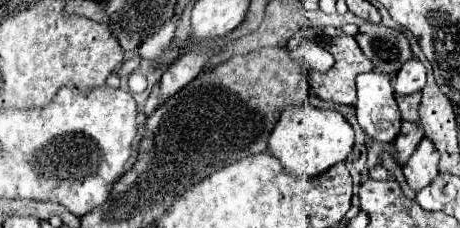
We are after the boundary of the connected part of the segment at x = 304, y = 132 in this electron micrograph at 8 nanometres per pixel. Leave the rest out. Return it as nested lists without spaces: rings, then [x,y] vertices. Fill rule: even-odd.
[[[298,107],[294,111],[286,109],[268,137],[268,151],[282,163],[286,173],[292,173],[300,179],[320,177],[330,167],[344,161],[350,155],[352,145],[354,129],[342,117],[342,113],[316,107]]]

